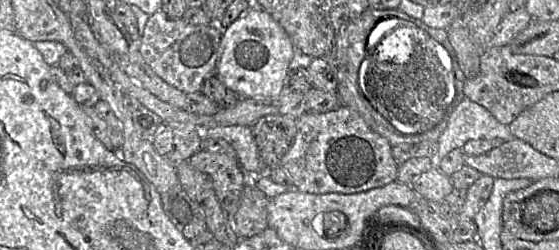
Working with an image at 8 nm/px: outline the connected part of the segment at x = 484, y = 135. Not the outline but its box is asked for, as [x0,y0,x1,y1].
[437,98,514,159]

